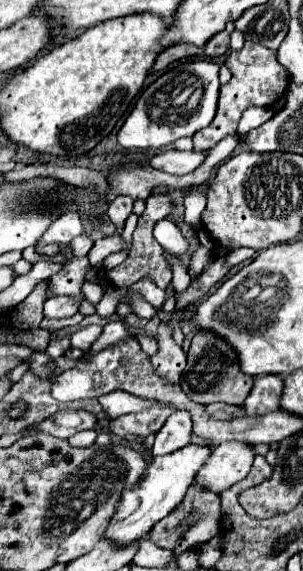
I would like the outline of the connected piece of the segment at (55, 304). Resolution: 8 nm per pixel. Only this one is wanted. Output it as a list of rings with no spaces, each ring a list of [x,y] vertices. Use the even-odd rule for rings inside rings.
[[[84,295],[76,297],[52,297],[44,301],[44,317],[48,319],[64,319],[64,317],[72,317],[80,303],[84,301]]]

